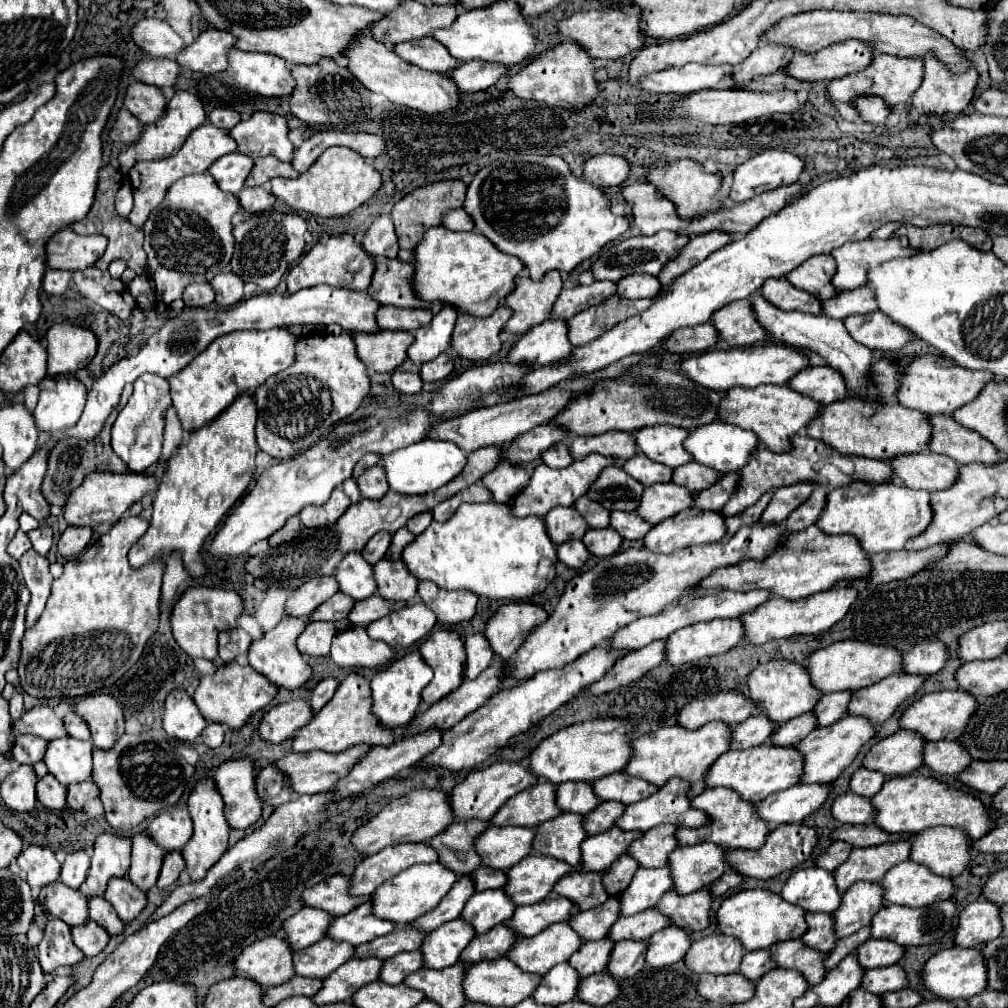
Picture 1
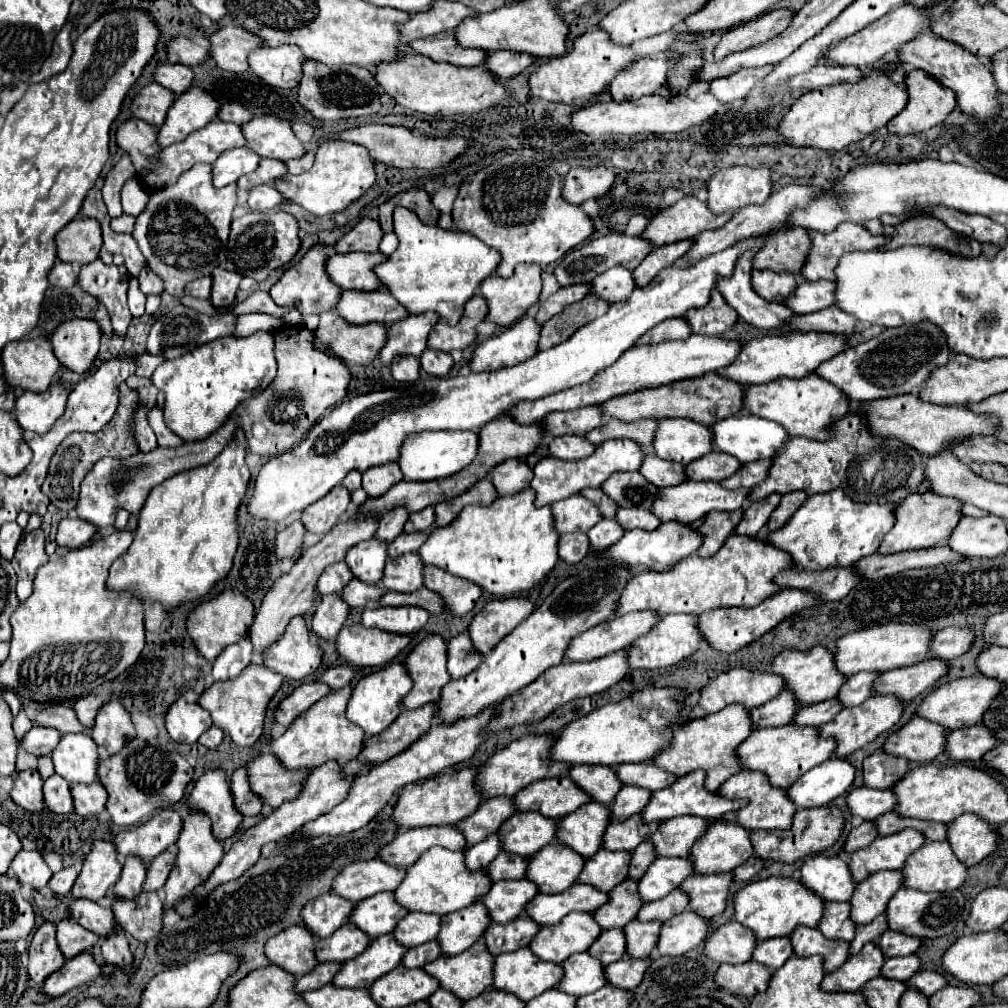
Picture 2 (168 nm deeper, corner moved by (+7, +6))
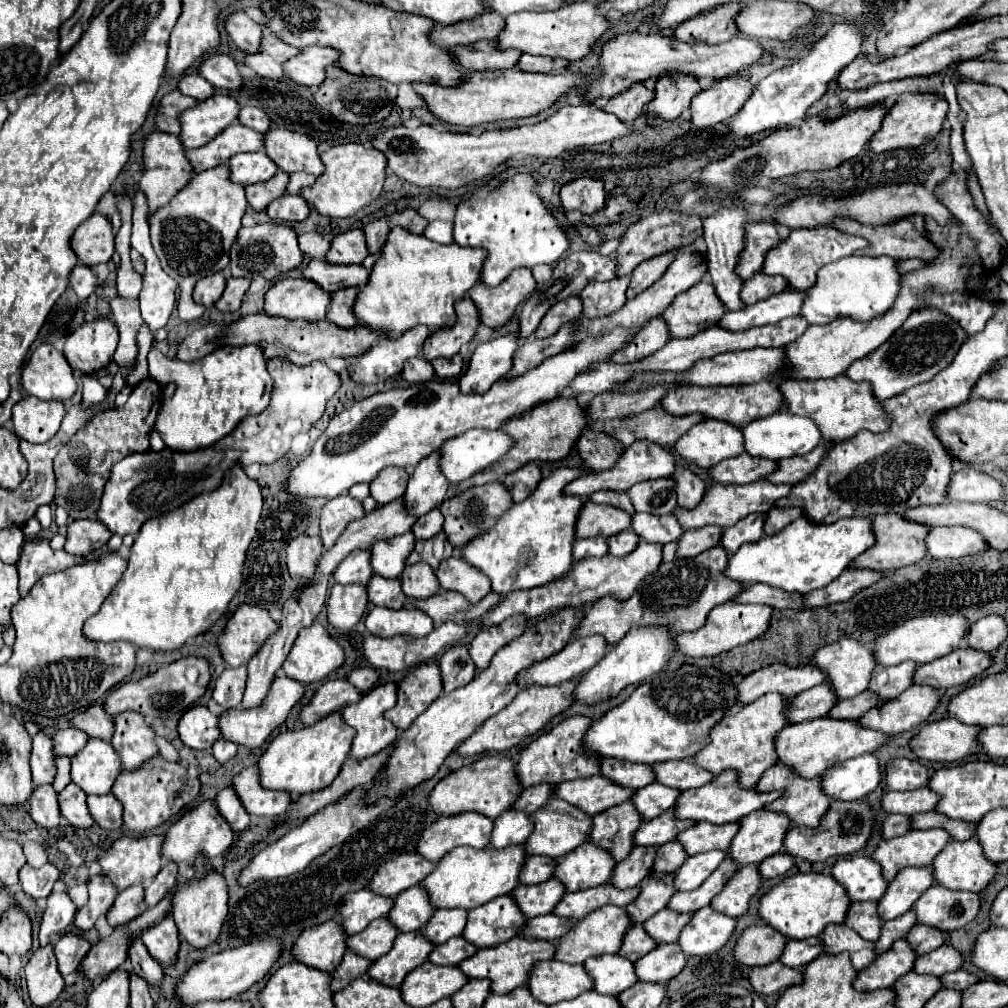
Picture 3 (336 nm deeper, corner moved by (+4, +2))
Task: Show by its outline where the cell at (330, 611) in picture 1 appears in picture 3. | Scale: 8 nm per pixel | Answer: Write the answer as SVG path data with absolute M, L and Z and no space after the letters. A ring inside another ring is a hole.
M373 576L371 582L365 586L367 588L367 598L371 604L375 606L383 606L383 608L403 608L405 604L405 594L401 590L401 580L387 580L381 576Z

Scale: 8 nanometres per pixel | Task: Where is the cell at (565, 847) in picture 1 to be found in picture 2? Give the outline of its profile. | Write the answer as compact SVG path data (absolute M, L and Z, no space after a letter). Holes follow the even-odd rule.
M588 802L580 806L576 812L560 818L558 840L566 846L572 846L584 858L594 856L600 846L604 832L610 824L610 806L600 802Z

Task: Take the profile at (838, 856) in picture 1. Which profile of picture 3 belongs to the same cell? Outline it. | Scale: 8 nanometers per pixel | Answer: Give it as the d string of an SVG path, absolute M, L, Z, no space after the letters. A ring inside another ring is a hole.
M895 814L895 816L887 816L881 824L881 838L889 840L895 836L903 836L909 828L909 816L903 814Z

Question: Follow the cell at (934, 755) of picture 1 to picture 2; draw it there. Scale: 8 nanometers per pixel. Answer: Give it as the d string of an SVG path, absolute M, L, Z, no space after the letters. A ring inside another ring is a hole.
M976 724L970 728L952 730L952 734L948 734L946 756L956 762L976 762L996 746L998 740L994 734L986 726Z

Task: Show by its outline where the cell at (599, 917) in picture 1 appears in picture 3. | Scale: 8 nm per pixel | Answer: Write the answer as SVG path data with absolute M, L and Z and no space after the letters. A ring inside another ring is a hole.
M651 872L647 878L643 878L639 888L641 888L639 898L635 898L635 902L631 902L631 906L625 906L627 916L635 924L649 920L655 912L665 908L665 904L669 902L669 898L675 892L673 890L673 874L659 876L659 874Z

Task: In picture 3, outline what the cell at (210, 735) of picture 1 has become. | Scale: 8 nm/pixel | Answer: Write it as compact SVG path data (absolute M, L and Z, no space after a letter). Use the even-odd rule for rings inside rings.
M219 738L215 744L213 744L213 756L223 764L227 762L229 758L233 758L237 752L237 744L225 740L225 738Z

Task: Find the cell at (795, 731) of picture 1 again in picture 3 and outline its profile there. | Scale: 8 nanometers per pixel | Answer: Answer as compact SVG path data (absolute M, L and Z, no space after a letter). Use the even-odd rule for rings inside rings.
M865 690L863 694L857 694L855 698L839 700L831 708L831 714L827 714L827 716L835 718L835 720L857 720L861 714L865 714L877 702L879 702L879 696L873 694L873 692L869 692L869 690Z

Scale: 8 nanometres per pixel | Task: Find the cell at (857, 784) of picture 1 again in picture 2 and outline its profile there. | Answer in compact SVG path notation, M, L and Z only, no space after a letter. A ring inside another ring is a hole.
M874 752L864 760L864 782L870 788L892 788L908 772L908 760L884 752Z

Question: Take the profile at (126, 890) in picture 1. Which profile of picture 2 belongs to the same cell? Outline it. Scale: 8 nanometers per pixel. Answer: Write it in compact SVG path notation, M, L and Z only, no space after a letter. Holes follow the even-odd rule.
M156 892L140 894L140 898L134 898L132 902L114 900L112 910L116 918L120 918L120 926L124 928L124 932L134 936L142 944L156 938L162 930L164 904L160 902Z

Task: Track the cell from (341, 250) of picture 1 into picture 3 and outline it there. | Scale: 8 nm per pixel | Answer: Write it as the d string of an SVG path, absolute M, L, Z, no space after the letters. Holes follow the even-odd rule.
M283 278L265 294L265 312L289 320L321 322L329 304L331 294L307 278Z

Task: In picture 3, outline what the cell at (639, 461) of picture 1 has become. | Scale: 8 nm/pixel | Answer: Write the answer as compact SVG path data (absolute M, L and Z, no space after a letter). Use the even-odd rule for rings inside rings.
M677 468L671 474L671 480L675 482L677 490L677 502L683 508L695 508L703 498L703 480L691 472L689 468Z

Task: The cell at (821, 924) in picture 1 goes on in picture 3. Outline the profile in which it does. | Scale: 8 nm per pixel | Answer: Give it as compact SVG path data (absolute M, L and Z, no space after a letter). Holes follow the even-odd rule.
M853 902L847 910L845 926L851 926L861 938L875 942L881 930L881 920L875 912L875 902Z

